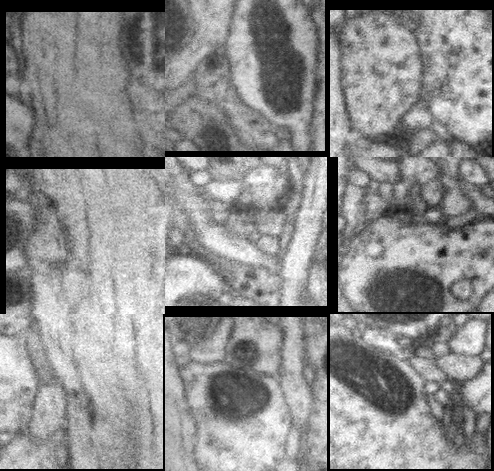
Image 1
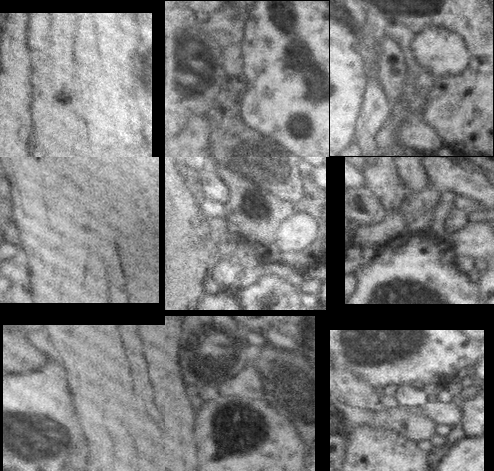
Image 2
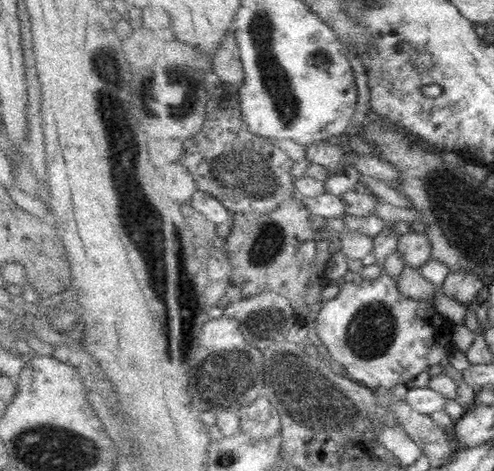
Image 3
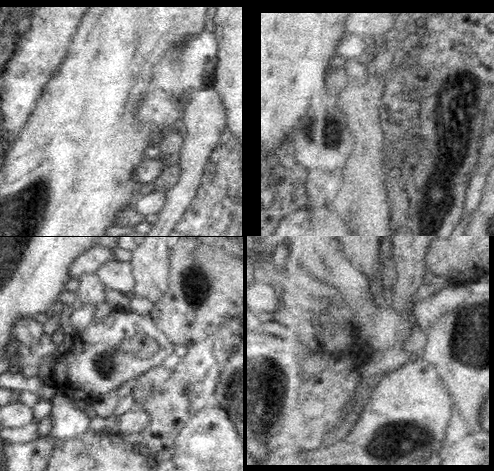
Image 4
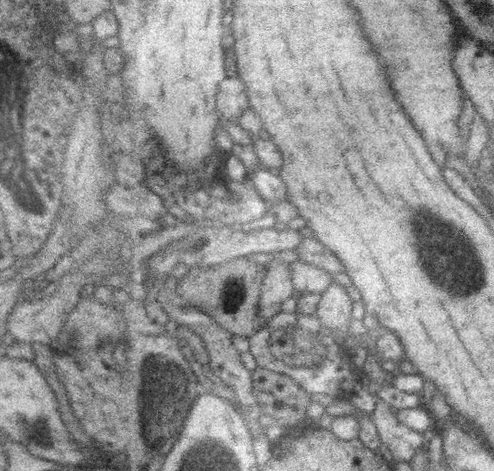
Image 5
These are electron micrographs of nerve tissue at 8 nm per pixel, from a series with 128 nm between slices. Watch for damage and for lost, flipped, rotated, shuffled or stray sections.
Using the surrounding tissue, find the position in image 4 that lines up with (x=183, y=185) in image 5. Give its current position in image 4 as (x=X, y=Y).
(x=268, y=204)

